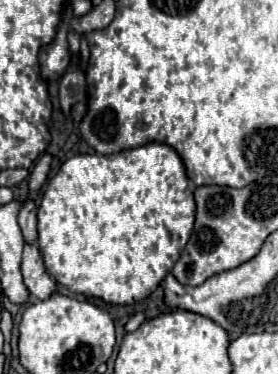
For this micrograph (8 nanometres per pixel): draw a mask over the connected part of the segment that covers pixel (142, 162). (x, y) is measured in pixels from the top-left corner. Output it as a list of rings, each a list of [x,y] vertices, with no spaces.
[[[147,143],[135,149],[127,149],[115,155],[75,155],[71,159],[67,159],[59,173],[49,181],[47,191],[43,195],[41,207],[37,211],[37,243],[39,243],[39,251],[45,263],[47,273],[61,283],[63,287],[67,287],[71,293],[79,293],[85,297],[99,297],[105,303],[115,303],[115,305],[131,305],[137,301],[143,301],[145,297],[149,297],[157,285],[163,281],[163,277],[171,271],[173,261],[177,261],[177,257],[181,255],[181,249],[185,249],[185,241],[189,239],[189,233],[193,229],[193,193],[189,189],[187,183],[187,173],[185,167],[179,159],[179,155],[163,143]]]

